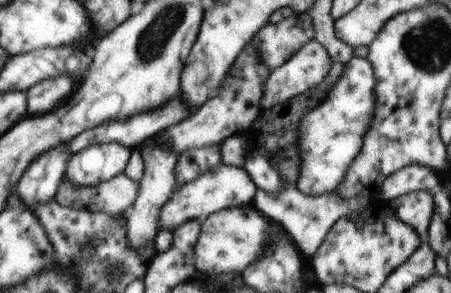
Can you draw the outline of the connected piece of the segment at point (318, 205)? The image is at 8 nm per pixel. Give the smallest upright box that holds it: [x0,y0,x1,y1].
[251,187,368,257]

